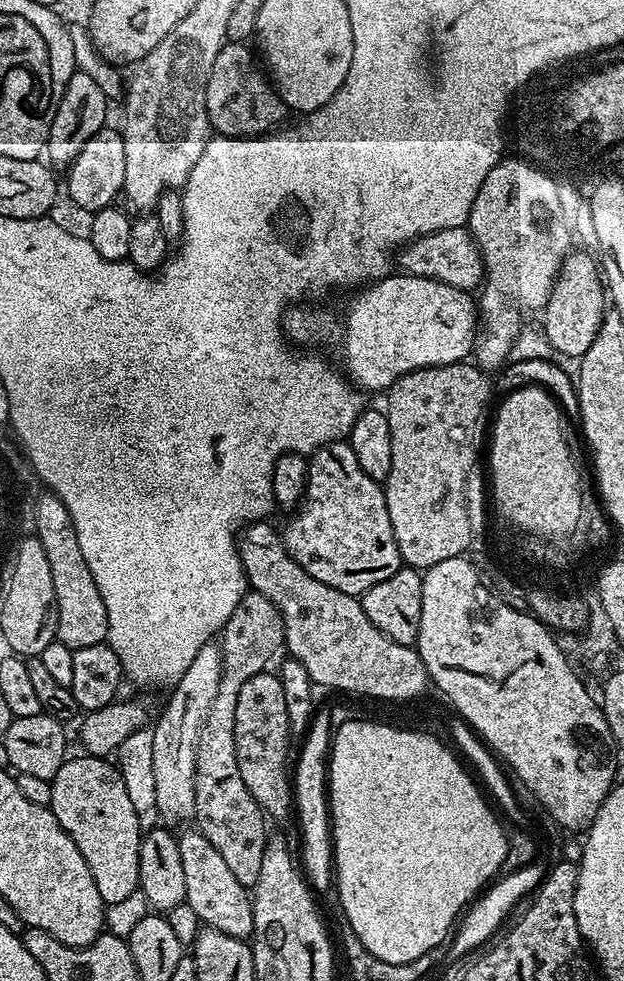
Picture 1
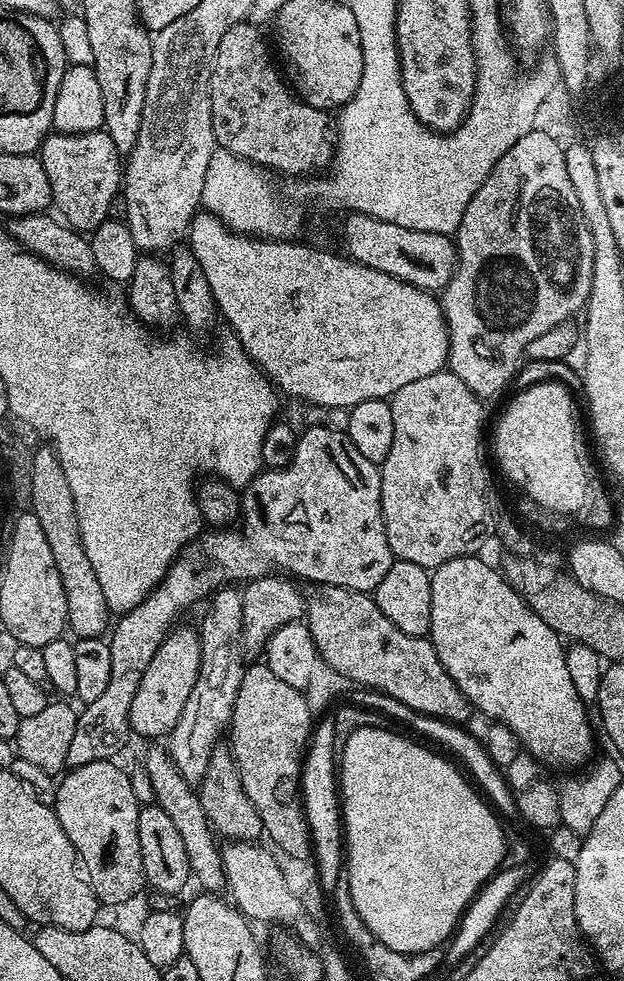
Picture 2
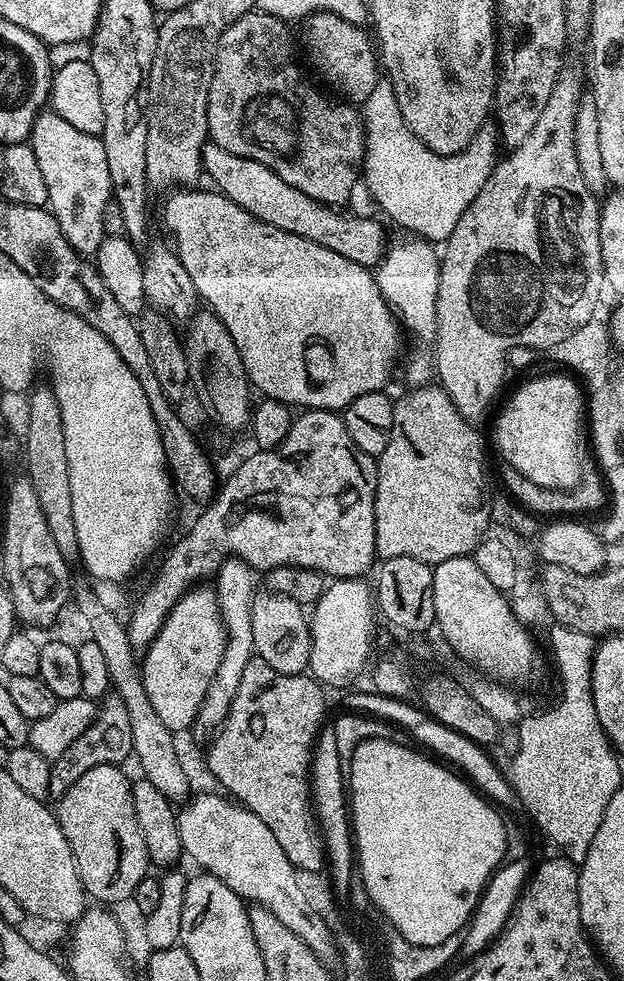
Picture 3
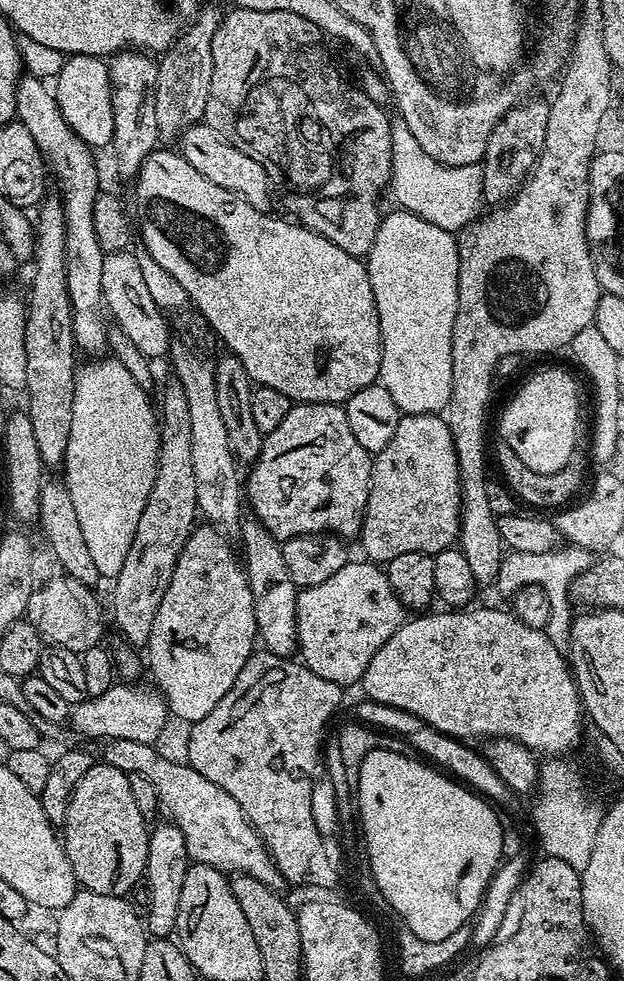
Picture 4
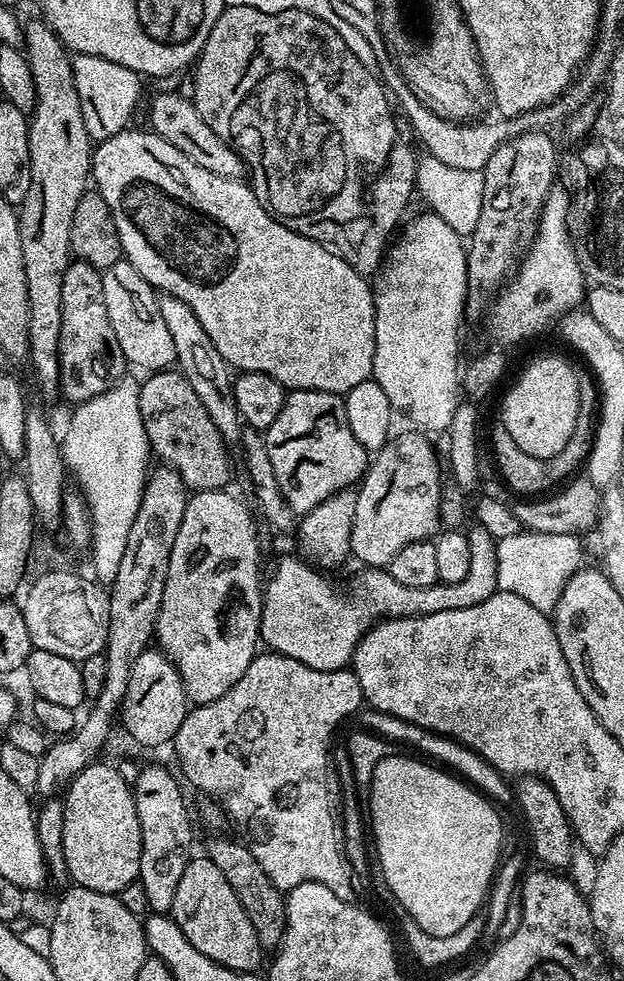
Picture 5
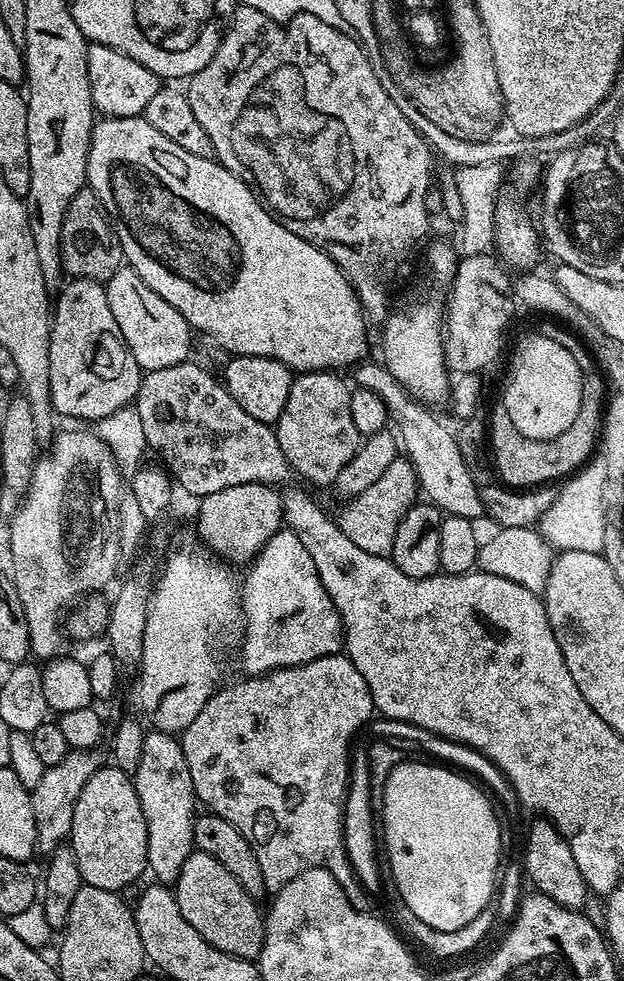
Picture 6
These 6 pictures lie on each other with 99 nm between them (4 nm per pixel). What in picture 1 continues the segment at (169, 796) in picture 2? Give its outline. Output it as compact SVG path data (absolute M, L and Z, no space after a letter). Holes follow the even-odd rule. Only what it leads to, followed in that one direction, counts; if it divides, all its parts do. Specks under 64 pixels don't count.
M199 829L179 833L177 842L186 883L185 903L194 910L203 925L222 930L224 934L246 940L253 930L253 906L249 889L231 873L222 854L210 845Z

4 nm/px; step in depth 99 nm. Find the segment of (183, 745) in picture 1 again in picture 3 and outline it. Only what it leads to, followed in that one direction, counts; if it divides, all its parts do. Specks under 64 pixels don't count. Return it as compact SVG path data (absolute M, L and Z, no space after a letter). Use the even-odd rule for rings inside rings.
M226 558L214 577L214 591L220 617L228 635L226 650L222 654L222 662L218 666L218 674L210 682L210 690L206 690L206 698L202 698L202 706L196 715L194 728L201 732L205 738L211 737L220 723L226 718L230 710L230 702L234 702L234 694L238 694L238 682L242 682L242 670L246 670L246 662L253 658L254 635L251 611L258 593L256 587L257 577L254 570L246 562L235 558Z

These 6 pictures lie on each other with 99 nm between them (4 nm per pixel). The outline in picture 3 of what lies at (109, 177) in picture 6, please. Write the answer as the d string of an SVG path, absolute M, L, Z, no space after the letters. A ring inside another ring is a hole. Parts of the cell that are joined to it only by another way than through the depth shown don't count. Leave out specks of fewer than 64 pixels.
M176 190L165 195L168 197L164 200L164 209L161 210L160 216L164 219L165 230L172 232L171 243L174 245L174 251L182 262L182 266L186 266L186 274L190 274L190 282L194 282L197 297L203 303L205 300L208 303L205 305L224 323L226 330L230 330L238 346L238 354L242 354L242 362L246 366L246 374L253 389L261 397L277 400L300 410L326 412L343 410L350 402L354 402L354 398L362 398L362 394L381 391L385 387L384 383L391 378L392 371L396 368L396 359L400 356L402 328L392 308L384 300L375 275L369 269L358 266L358 262L350 262L350 258L342 258L342 254L334 254L334 250L326 250L326 246L318 246L318 242L298 238L298 234L278 230L278 226L270 226L254 218L242 206L238 206L220 192L192 191L196 190Z

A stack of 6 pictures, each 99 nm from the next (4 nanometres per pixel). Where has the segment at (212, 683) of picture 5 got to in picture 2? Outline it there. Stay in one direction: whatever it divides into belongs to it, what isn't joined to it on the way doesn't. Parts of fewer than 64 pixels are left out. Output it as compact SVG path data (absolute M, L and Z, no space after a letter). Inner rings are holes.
M179 628L169 631L161 641L150 666L146 666L146 674L138 686L138 694L134 694L134 702L130 702L128 725L137 737L167 737L174 730L178 718L182 718L182 706L186 706L186 698L190 698L190 690L194 690L200 669L200 637L193 629L191 632L188 628Z

